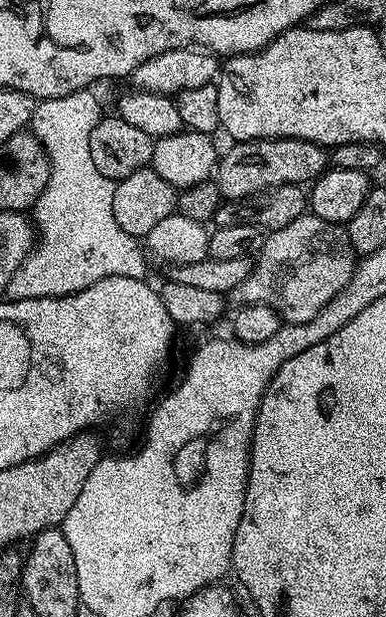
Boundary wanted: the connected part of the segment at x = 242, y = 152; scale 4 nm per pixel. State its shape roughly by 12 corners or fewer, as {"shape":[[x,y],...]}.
{"shape":[[296,138],[235,142],[213,181],[227,200],[310,184],[324,147]]}

